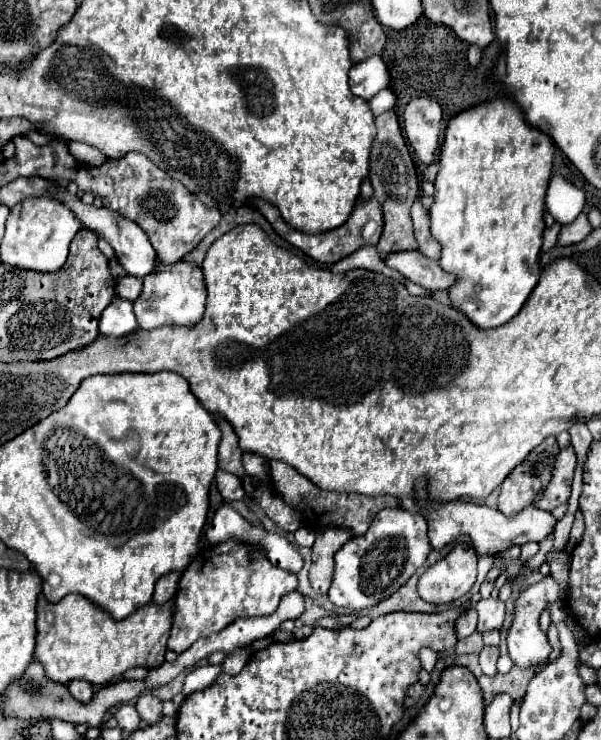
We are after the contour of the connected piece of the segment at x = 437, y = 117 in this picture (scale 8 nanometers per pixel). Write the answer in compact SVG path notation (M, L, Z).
M429 97L409 101L403 113L403 129L417 161L425 167L435 165L441 135L441 107L437 101L429 101Z

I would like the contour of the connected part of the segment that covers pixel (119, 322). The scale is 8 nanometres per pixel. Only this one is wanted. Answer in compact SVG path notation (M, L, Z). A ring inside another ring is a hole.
M115 295L105 313L101 313L99 333L107 337L123 337L127 333L133 333L137 327L139 325L133 317L133 303Z

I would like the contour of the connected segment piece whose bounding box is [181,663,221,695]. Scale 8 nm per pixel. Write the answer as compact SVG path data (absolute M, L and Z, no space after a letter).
M209 663L209 665L203 665L203 667L195 667L191 673L187 673L181 693L183 695L189 695L193 691L199 691L199 689L209 687L219 673L221 673L221 665L211 665Z

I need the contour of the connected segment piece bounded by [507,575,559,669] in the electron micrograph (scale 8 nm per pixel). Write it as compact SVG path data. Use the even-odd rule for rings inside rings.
M549 575L543 581L539 581L537 585L521 591L519 599L515 601L515 619L511 623L511 631L509 631L509 637L507 637L507 647L509 647L509 657L513 659L513 663L519 669L529 669L531 665L539 667L539 665L547 663L549 653L551 653L551 645L547 643L547 635L543 633L543 629L539 627L539 613L557 599L559 599L559 585Z

